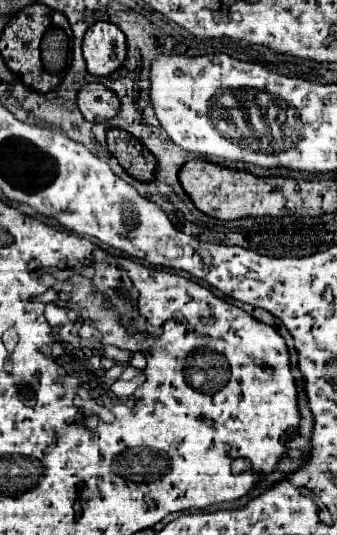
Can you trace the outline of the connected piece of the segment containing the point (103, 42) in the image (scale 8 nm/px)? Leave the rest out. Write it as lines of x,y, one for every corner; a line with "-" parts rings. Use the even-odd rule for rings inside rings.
100,20
84,34
82,52
90,74
108,76
118,70
126,58
126,38
116,24

